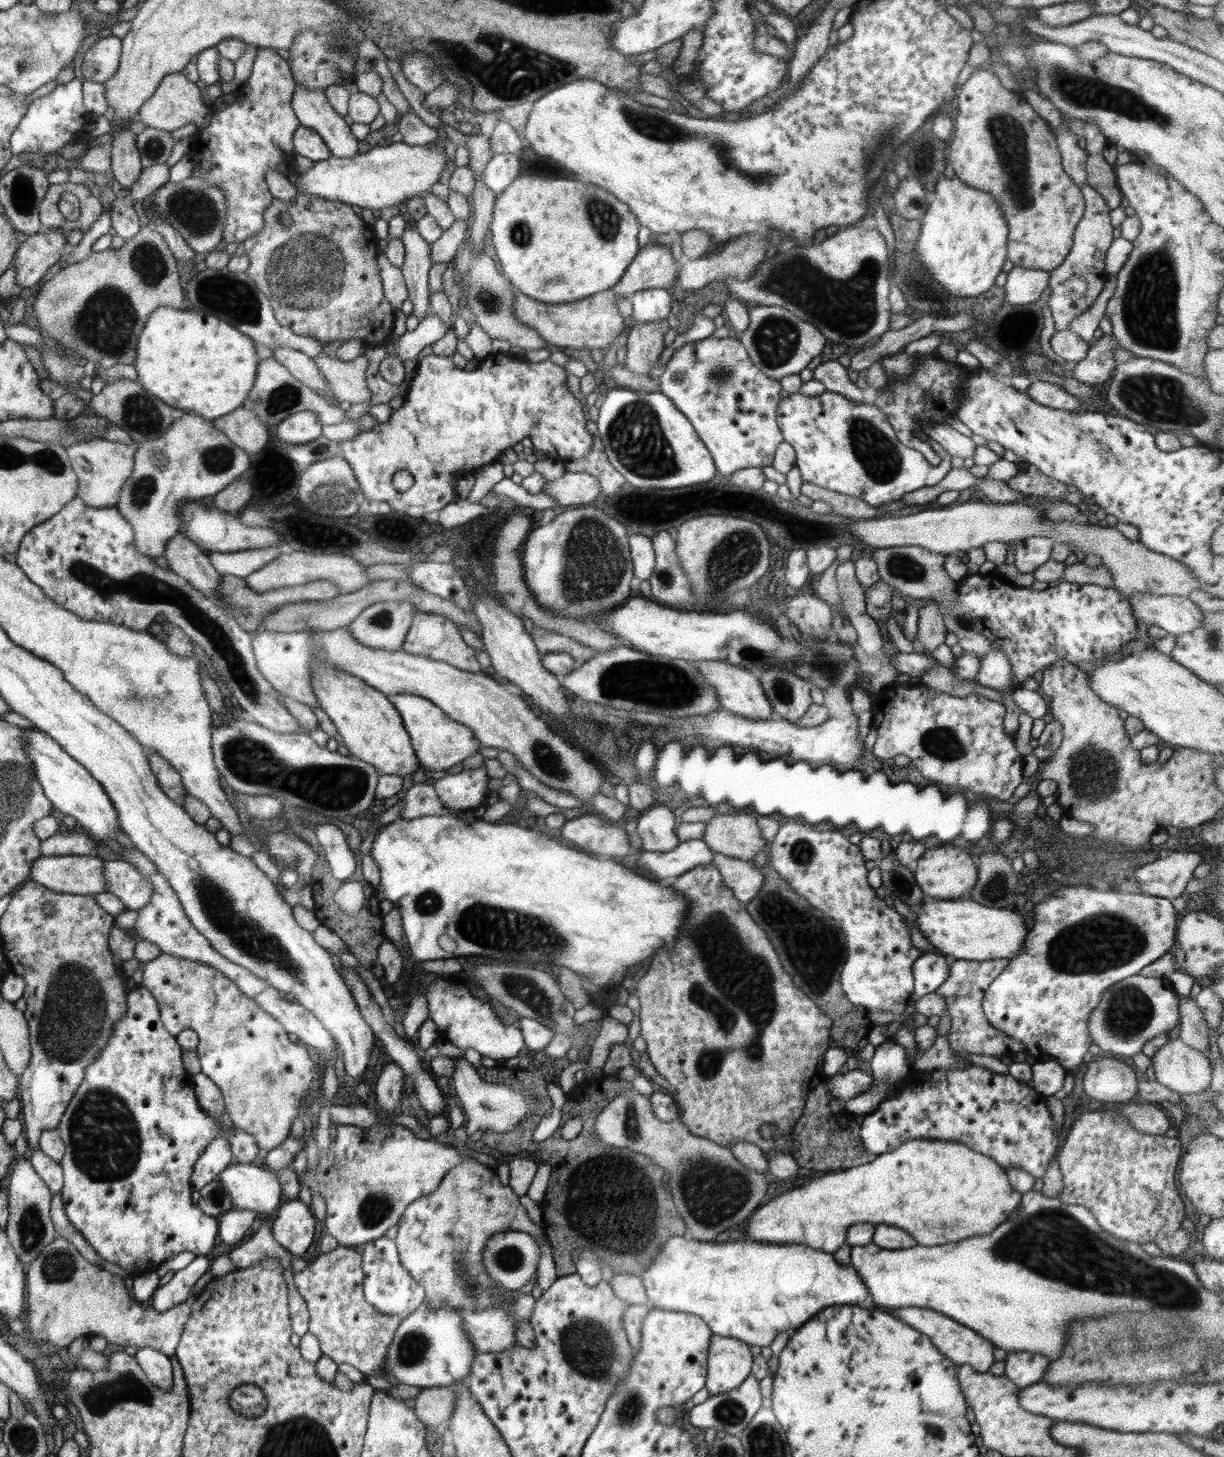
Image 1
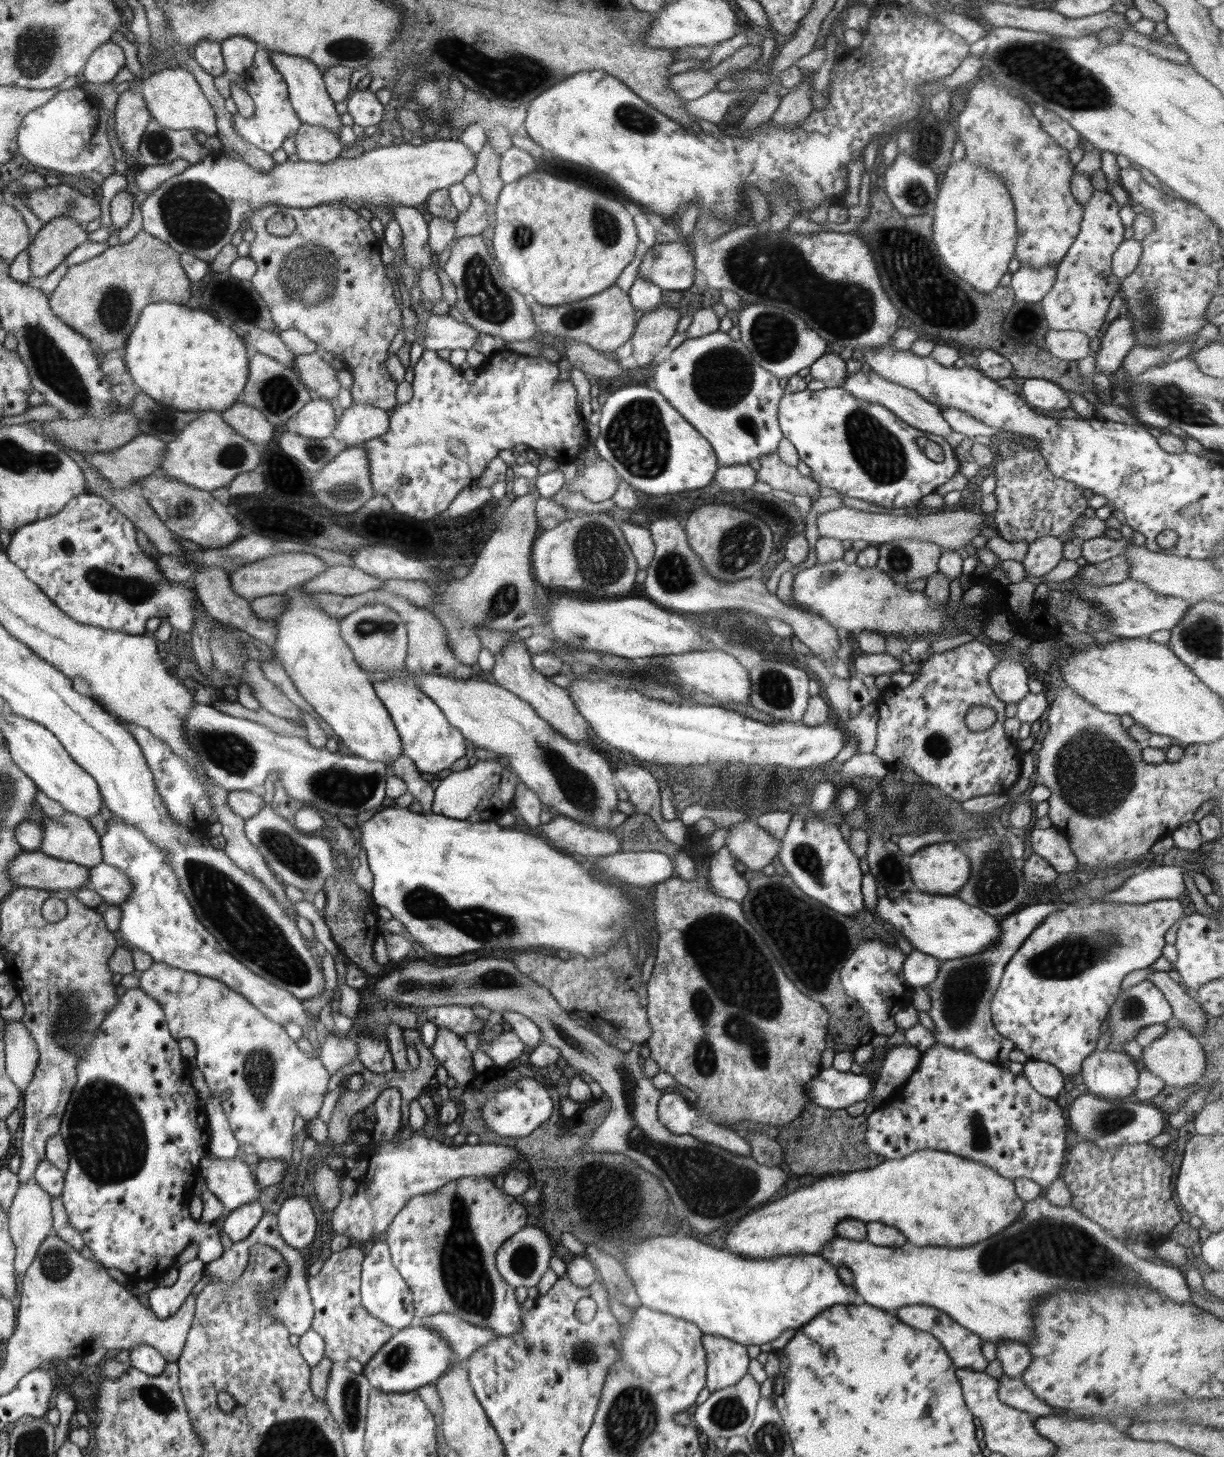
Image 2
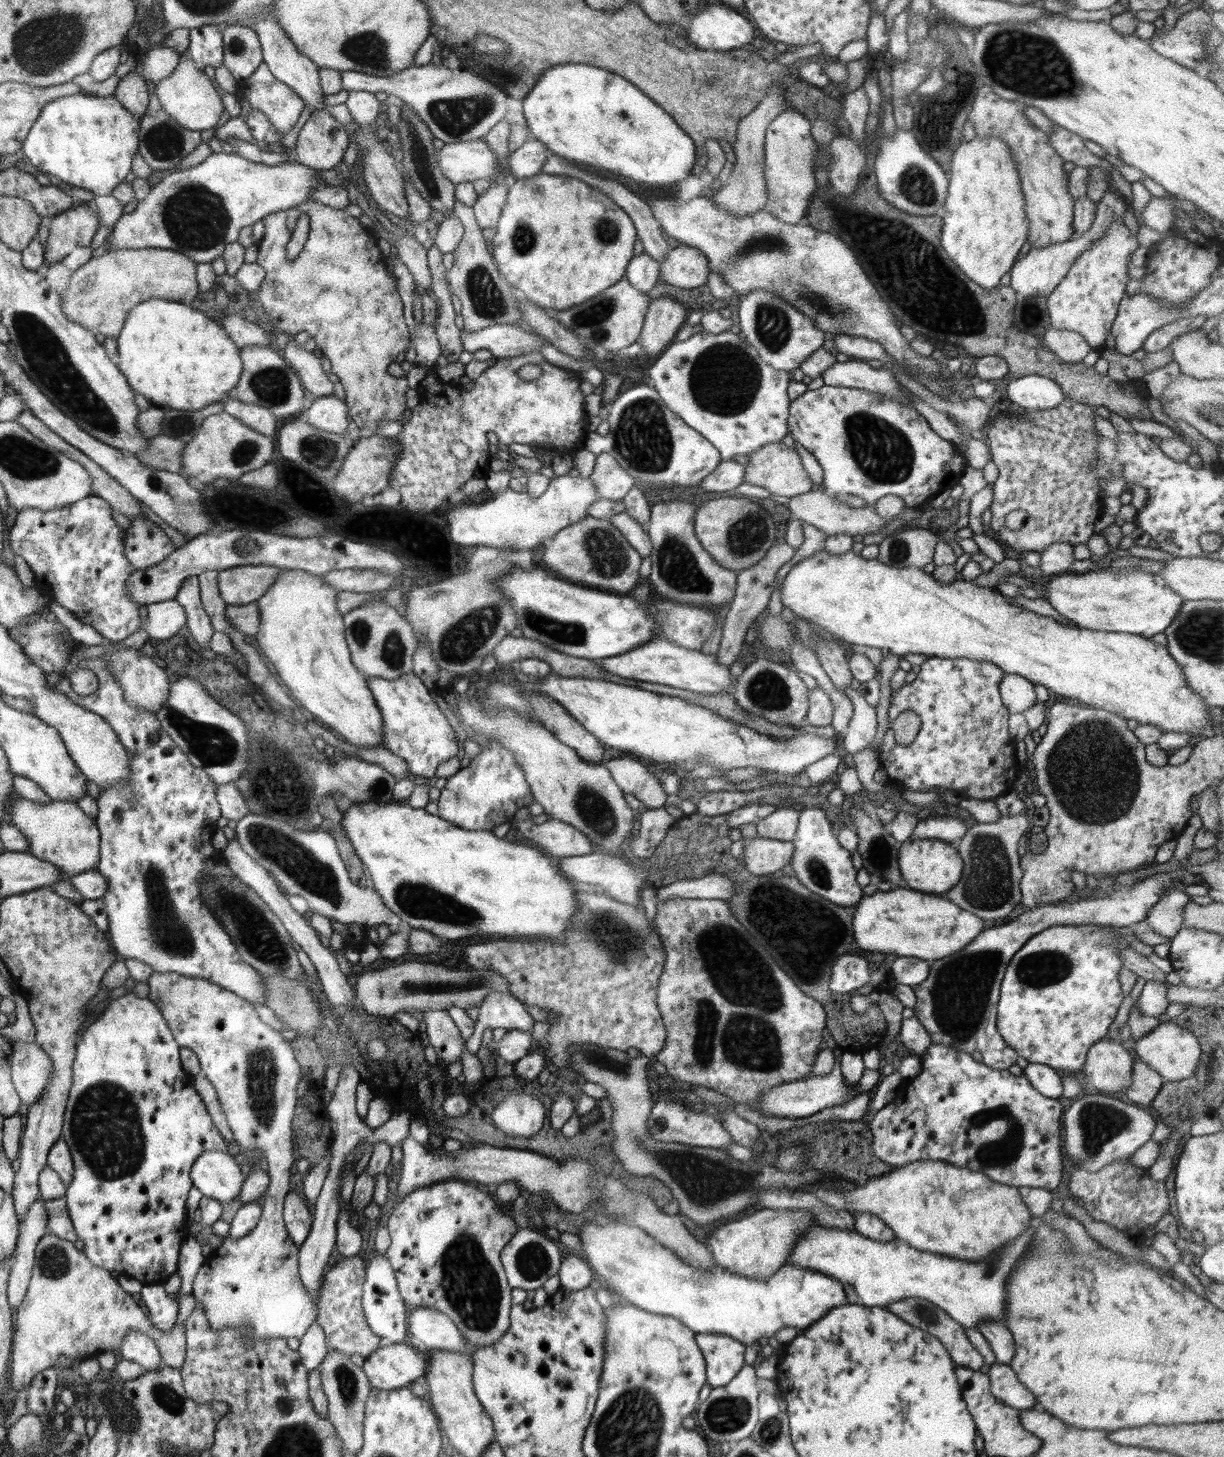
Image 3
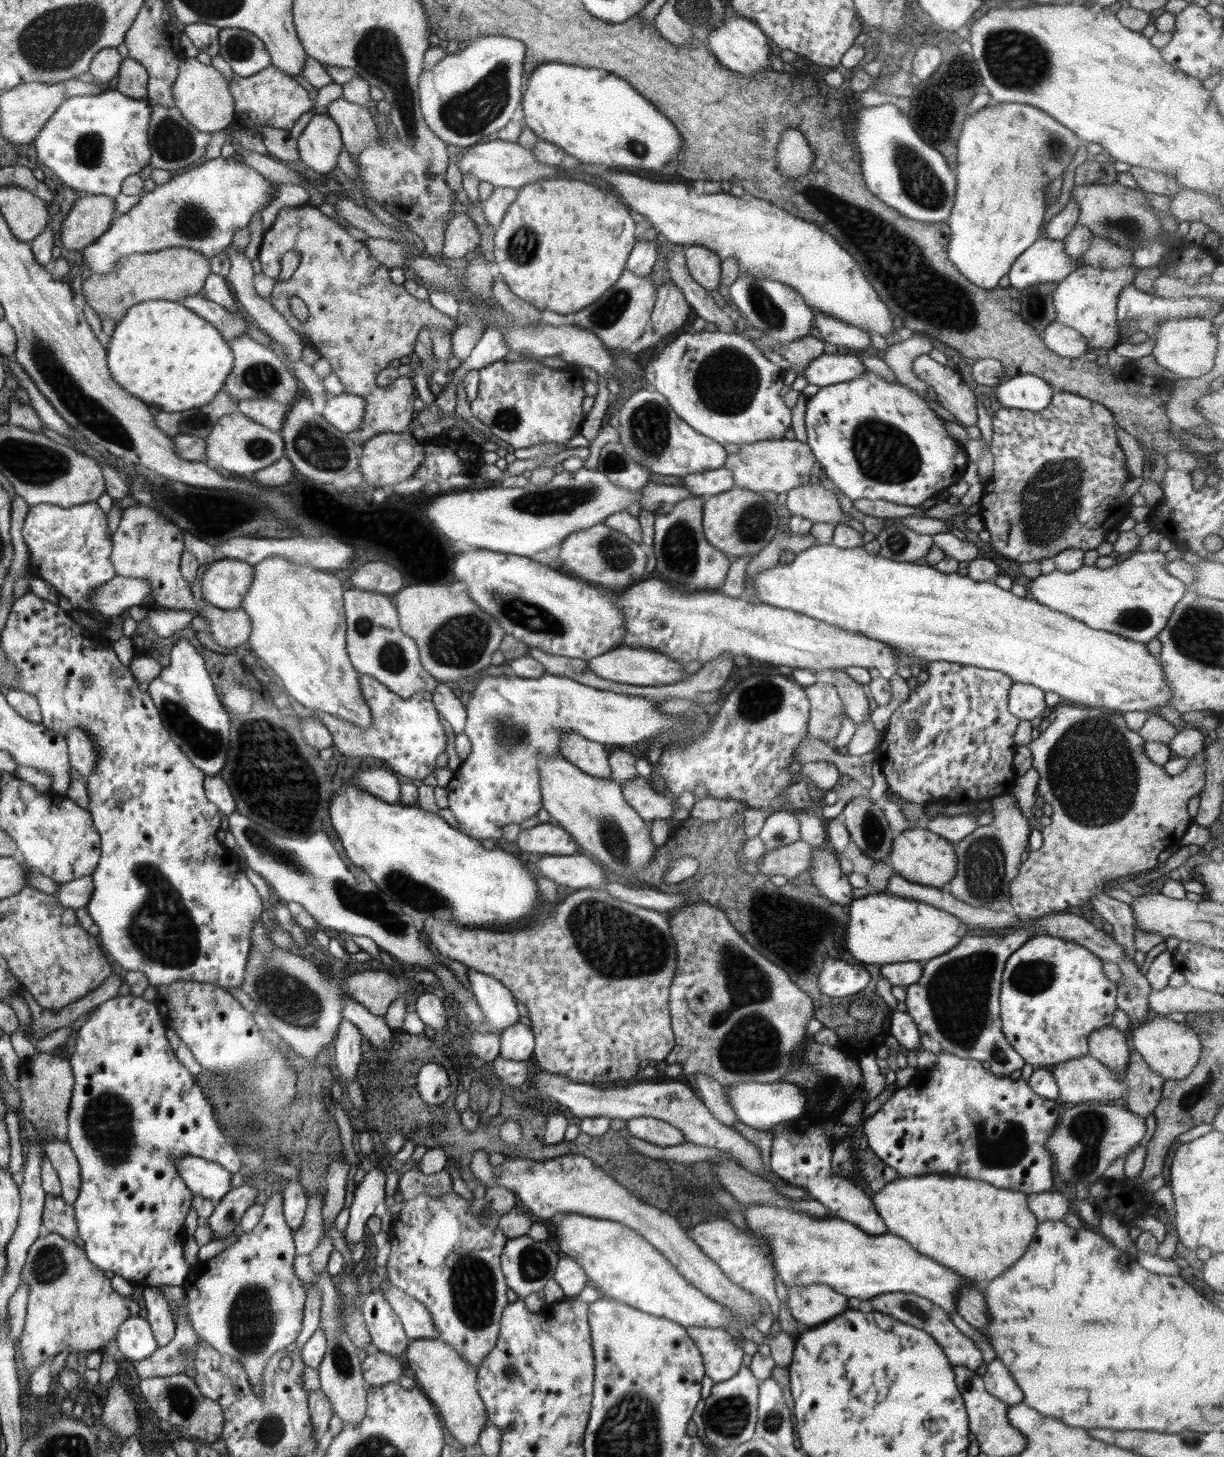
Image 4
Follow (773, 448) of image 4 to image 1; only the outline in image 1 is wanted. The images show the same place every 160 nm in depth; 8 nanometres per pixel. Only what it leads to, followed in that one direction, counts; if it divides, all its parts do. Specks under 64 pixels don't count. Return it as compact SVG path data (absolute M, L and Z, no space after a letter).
M803 482L801 493L814 501L824 501L831 504L833 514L856 519L868 519L884 514L878 507L870 506L867 502L813 485L811 482Z

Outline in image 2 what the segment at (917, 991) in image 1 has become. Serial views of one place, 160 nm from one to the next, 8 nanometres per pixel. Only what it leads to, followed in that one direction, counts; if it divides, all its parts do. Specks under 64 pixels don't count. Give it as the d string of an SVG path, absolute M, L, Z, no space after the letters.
M914 950L903 962L904 980L914 988L925 987L936 980L941 962L934 956Z

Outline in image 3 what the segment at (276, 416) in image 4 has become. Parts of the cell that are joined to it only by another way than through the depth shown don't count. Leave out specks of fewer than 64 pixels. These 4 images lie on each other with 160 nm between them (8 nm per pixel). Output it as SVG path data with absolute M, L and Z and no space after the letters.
M231 397L222 403L223 410L237 418L242 424L257 430L264 436L276 436L277 418L264 405L244 403Z

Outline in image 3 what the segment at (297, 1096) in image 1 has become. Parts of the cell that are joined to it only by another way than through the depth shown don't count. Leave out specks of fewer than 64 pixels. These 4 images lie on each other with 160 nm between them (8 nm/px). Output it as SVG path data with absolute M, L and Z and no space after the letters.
M153 972L149 976L148 984L148 998L159 1007L178 1046L190 1048L197 1054L202 1072L216 1089L235 1142L246 1149L262 1150L270 1177L270 1184L260 1201L262 1212L257 1225L242 1238L224 1238L222 1244L206 1258L198 1270L192 1296L204 1307L212 1331L220 1331L224 1327L252 1327L251 1338L254 1341L260 1341L261 1338L301 1339L317 1320L319 1311L312 1295L304 1289L300 1280L299 1247L289 1237L282 1211L284 1197L290 1190L292 1166L297 1160L292 1123L299 1101L296 1088L302 1075L294 1049L280 1031L258 1017L250 1001L216 983L198 977L185 977L180 973Z

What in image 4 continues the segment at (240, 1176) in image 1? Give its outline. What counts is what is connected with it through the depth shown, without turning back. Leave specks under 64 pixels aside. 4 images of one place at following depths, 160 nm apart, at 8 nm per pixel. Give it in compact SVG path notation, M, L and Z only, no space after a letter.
M186 1156L179 1158L177 1169L194 1195L203 1196L213 1202L225 1197L232 1189L233 1174L217 1162Z

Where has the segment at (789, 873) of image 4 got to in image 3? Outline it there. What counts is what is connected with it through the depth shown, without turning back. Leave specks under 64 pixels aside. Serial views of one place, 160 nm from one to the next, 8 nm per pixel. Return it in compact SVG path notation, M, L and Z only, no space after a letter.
M763 837L742 838L743 865L755 876L773 875L776 871L789 871L794 846L791 841Z

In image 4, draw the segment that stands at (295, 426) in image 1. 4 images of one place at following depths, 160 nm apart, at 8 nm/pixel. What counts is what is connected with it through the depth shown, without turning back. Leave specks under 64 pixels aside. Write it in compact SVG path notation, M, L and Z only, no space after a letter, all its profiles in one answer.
M343 393L329 396L326 402L322 410L323 417L338 430L355 437L363 424L364 398Z

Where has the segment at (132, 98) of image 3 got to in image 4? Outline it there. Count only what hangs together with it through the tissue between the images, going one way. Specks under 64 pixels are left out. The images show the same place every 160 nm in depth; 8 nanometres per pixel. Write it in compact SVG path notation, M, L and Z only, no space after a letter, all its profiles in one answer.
M127 57L121 62L116 90L130 98L146 101L148 77L140 62Z

